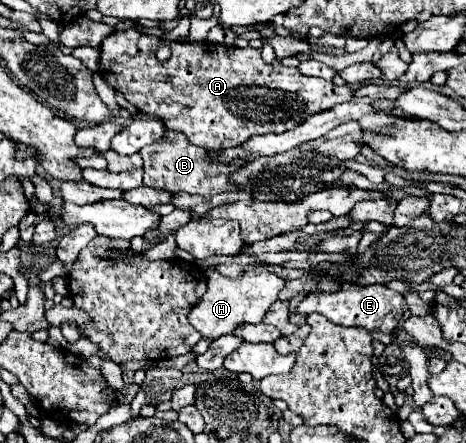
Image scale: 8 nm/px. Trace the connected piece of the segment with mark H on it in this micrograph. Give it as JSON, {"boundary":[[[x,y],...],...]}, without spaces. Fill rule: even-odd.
{"boundary":[[[264,261],[250,263],[248,271],[244,271],[244,275],[236,279],[228,279],[216,269],[206,269],[206,279],[208,291],[190,311],[190,323],[208,339],[218,339],[220,335],[232,333],[240,323],[262,323],[266,311],[278,299],[278,293],[286,283],[286,279],[276,275],[270,269],[270,263]]]}

